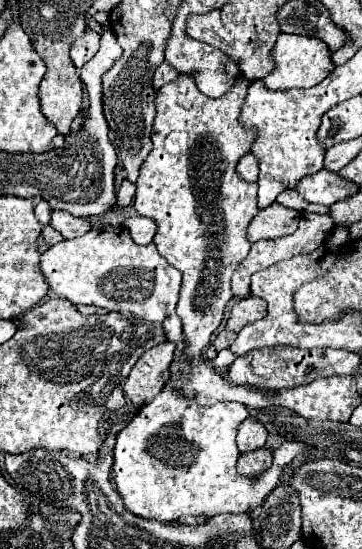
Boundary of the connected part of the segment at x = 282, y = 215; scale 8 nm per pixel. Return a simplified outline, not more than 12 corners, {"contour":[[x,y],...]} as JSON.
{"contour":[[279,203],[253,217],[251,243],[295,233],[299,213]]}

